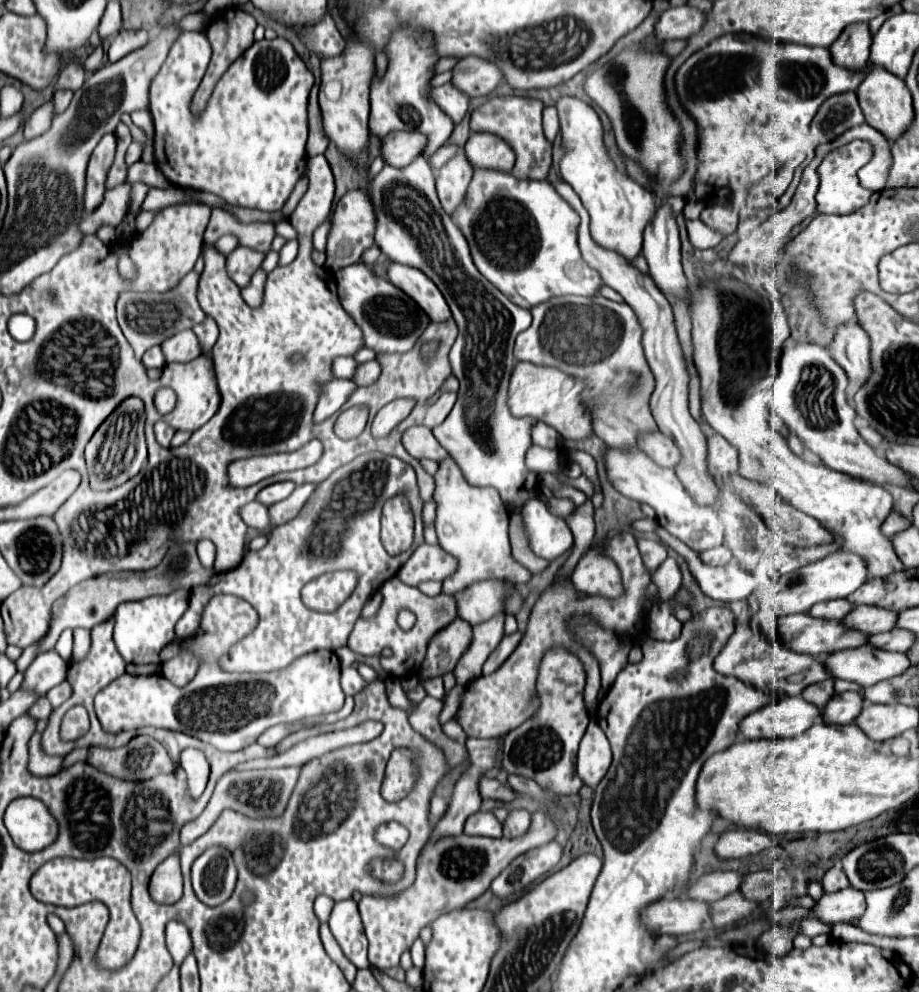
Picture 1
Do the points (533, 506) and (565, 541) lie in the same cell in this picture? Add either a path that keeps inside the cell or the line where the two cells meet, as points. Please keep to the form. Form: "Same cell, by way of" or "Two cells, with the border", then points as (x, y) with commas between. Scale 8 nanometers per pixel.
Same cell, by way of (537, 522), (552, 546)

